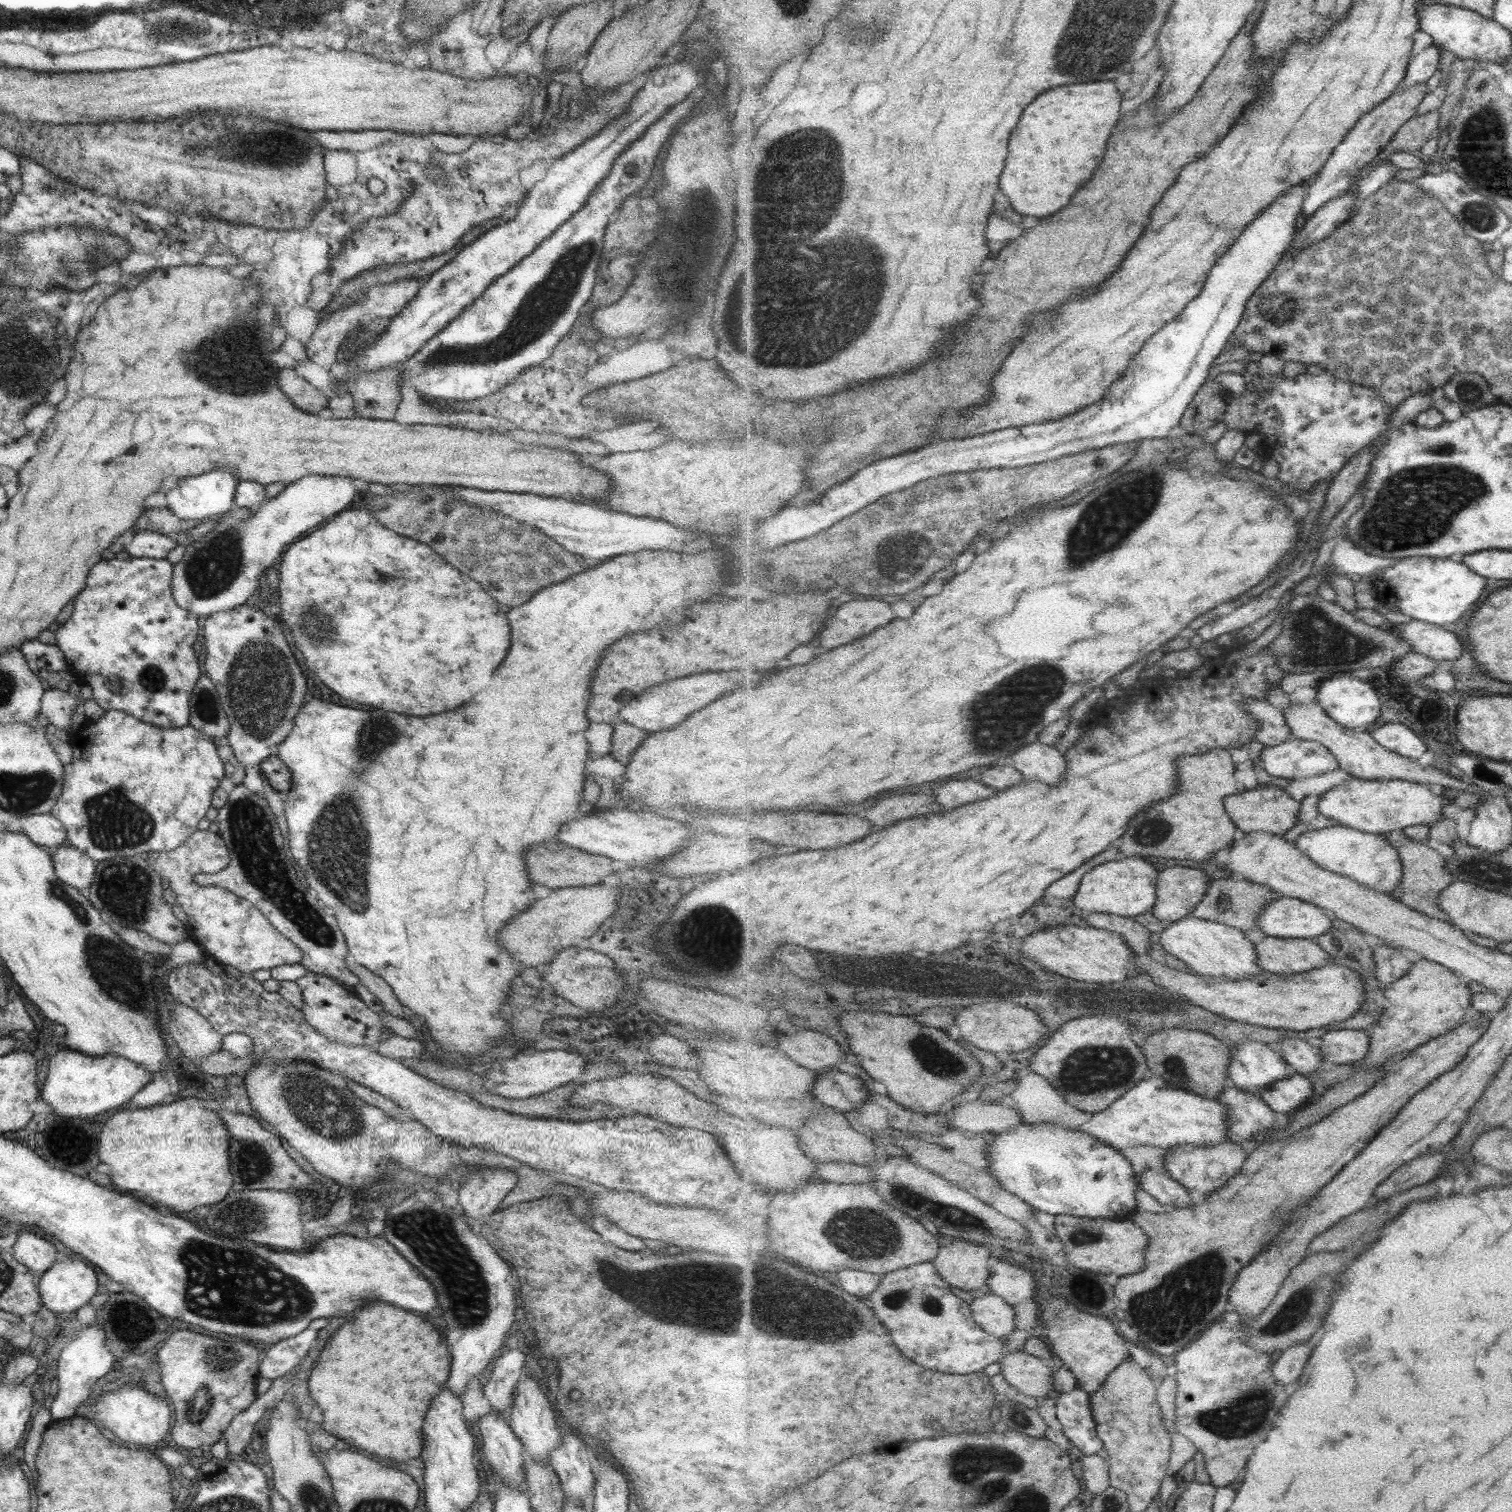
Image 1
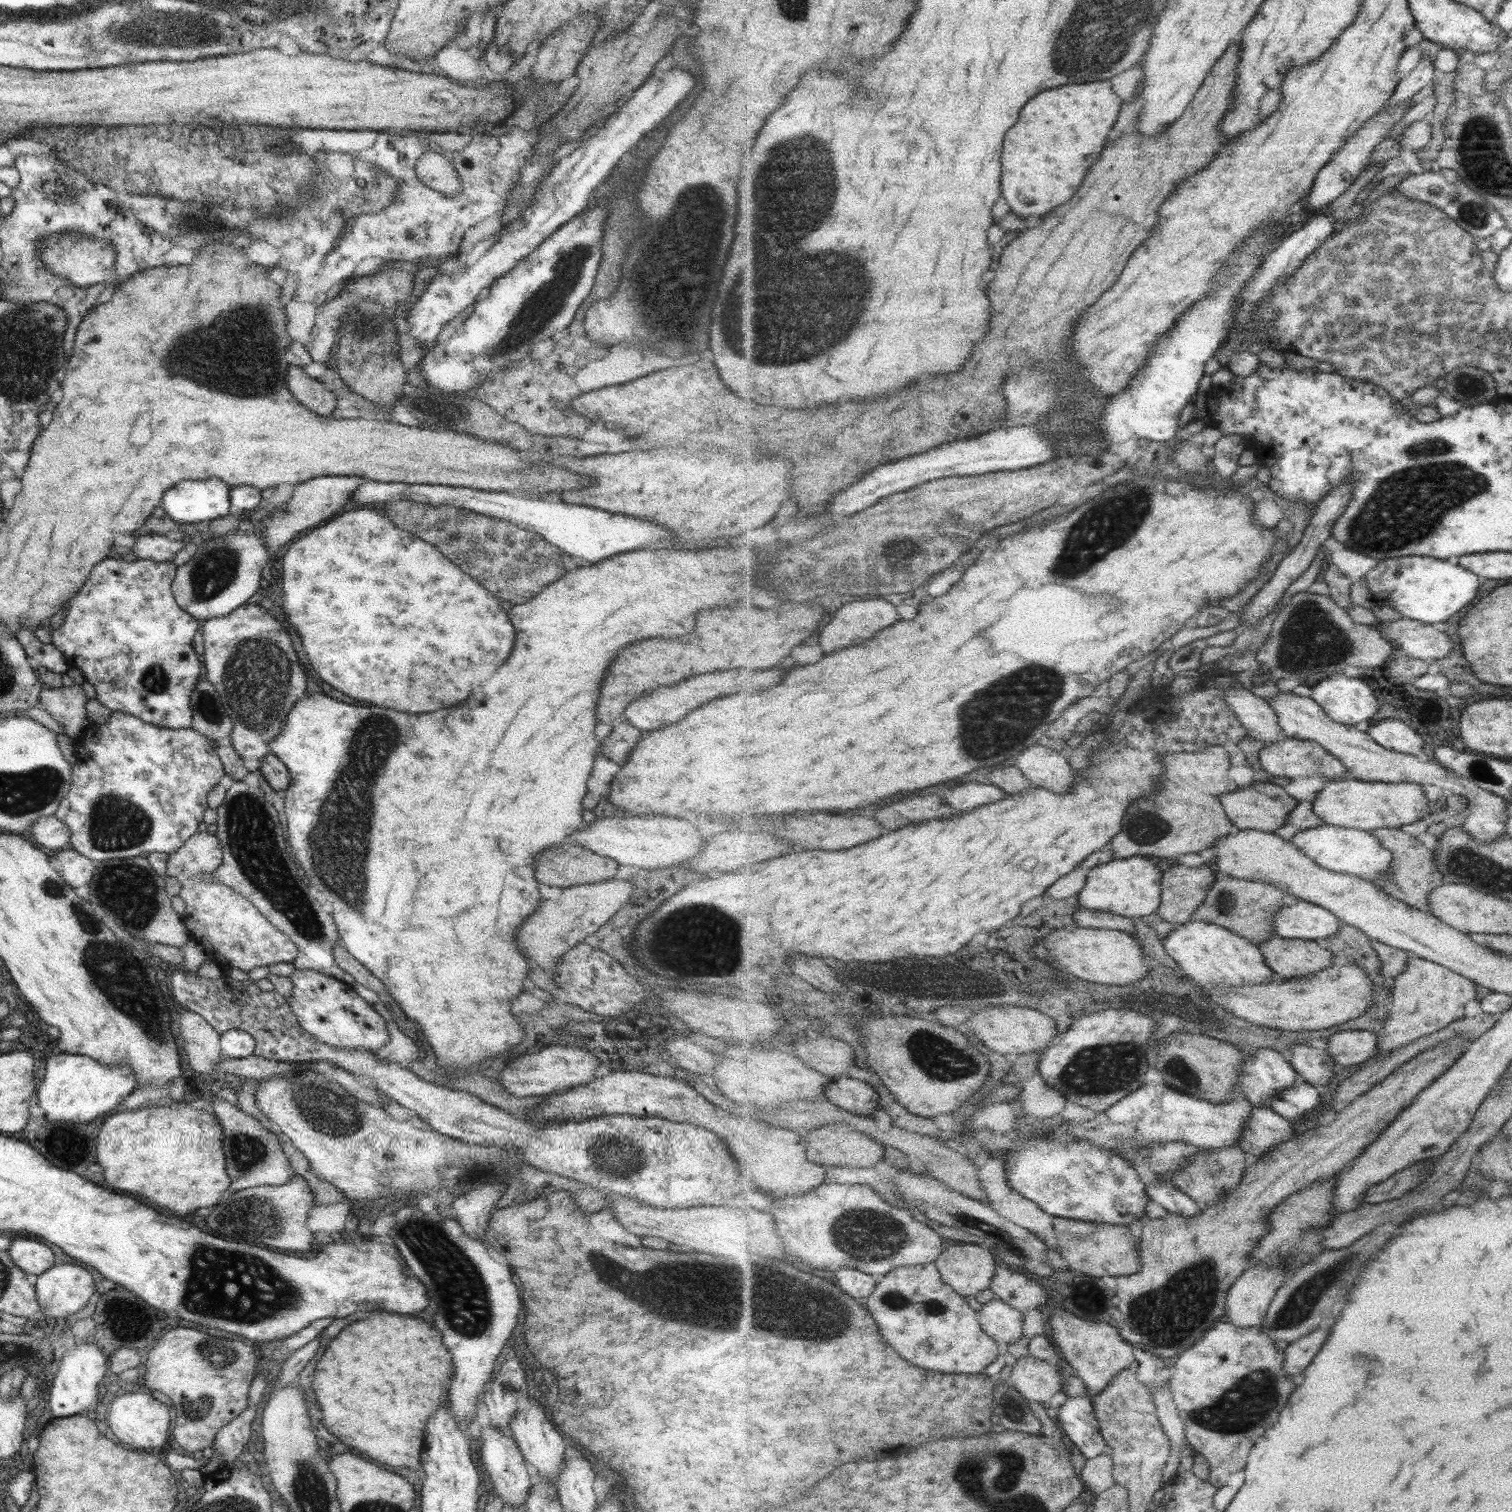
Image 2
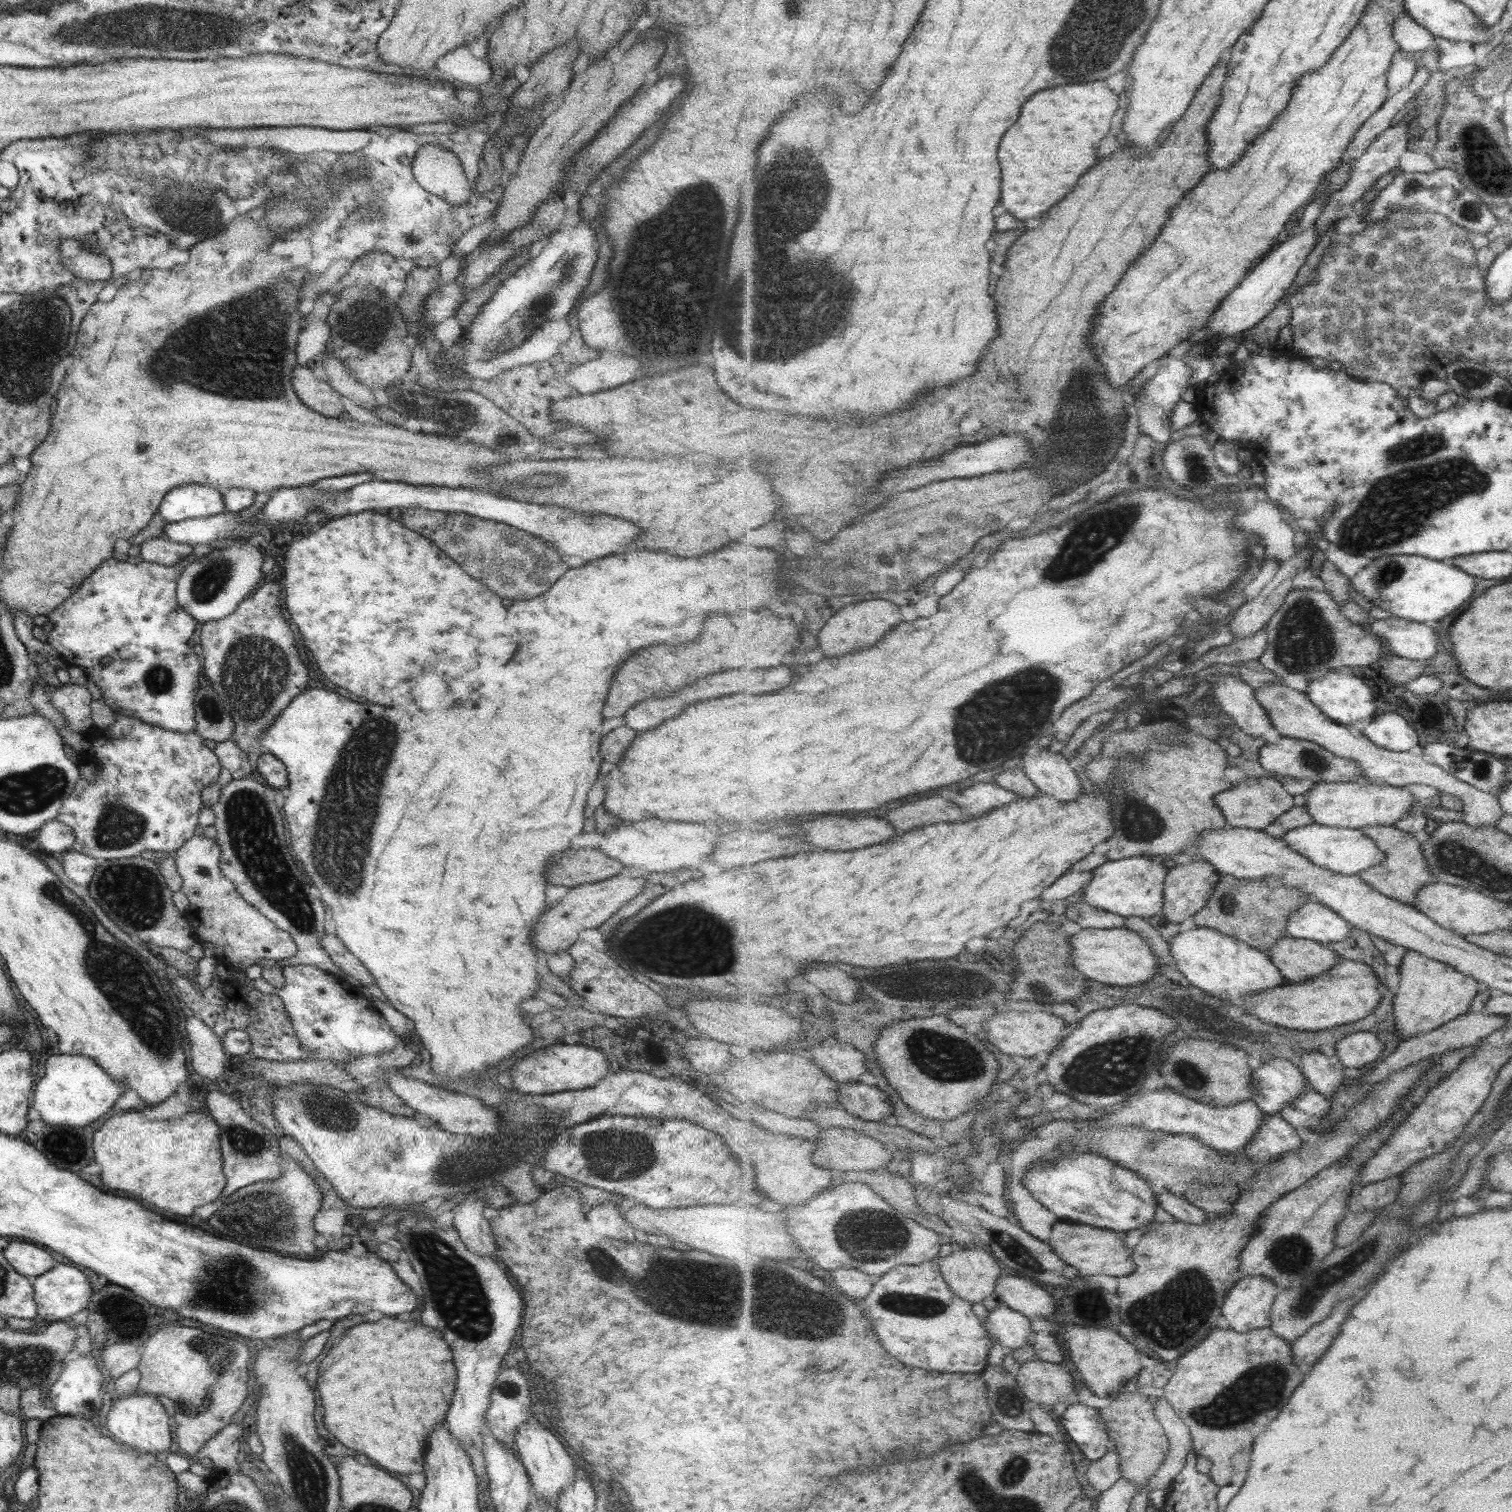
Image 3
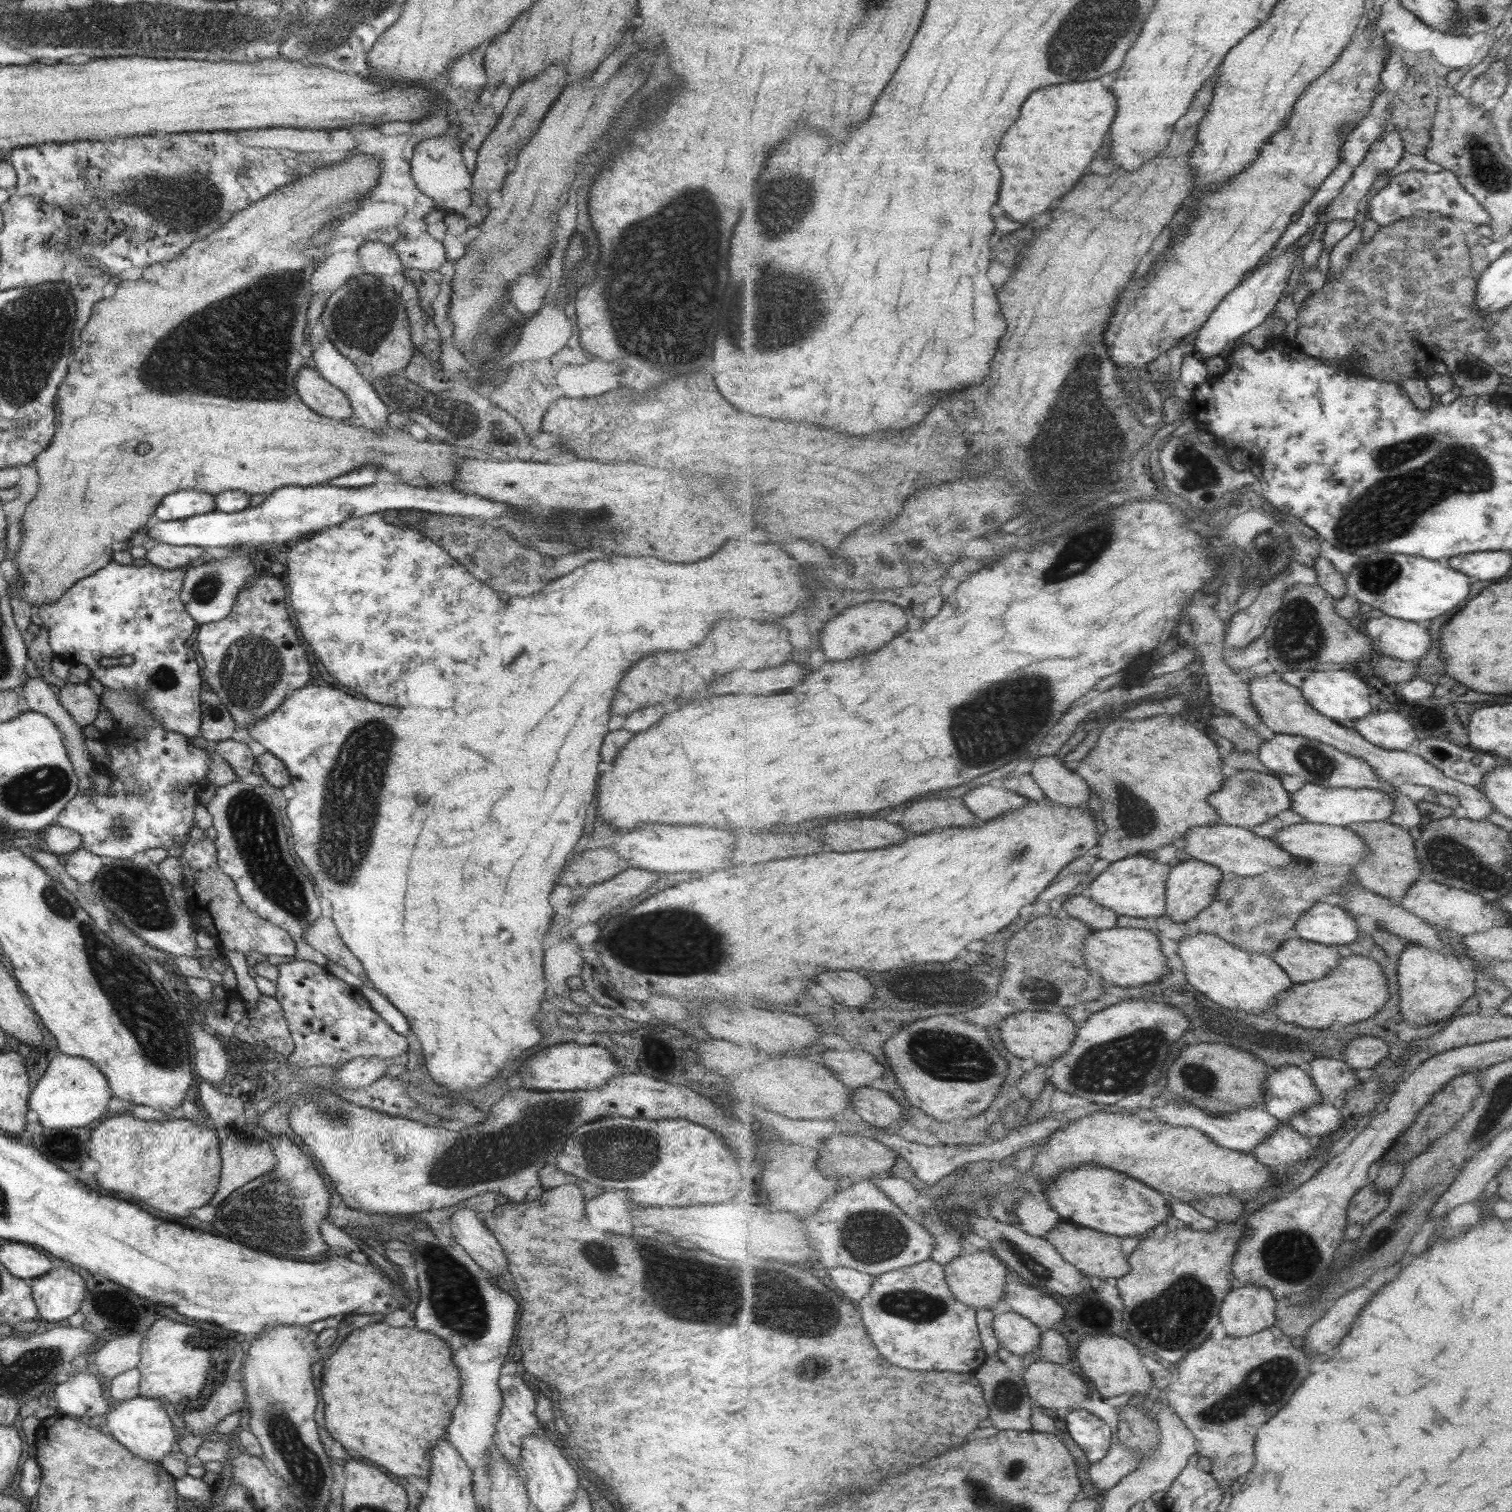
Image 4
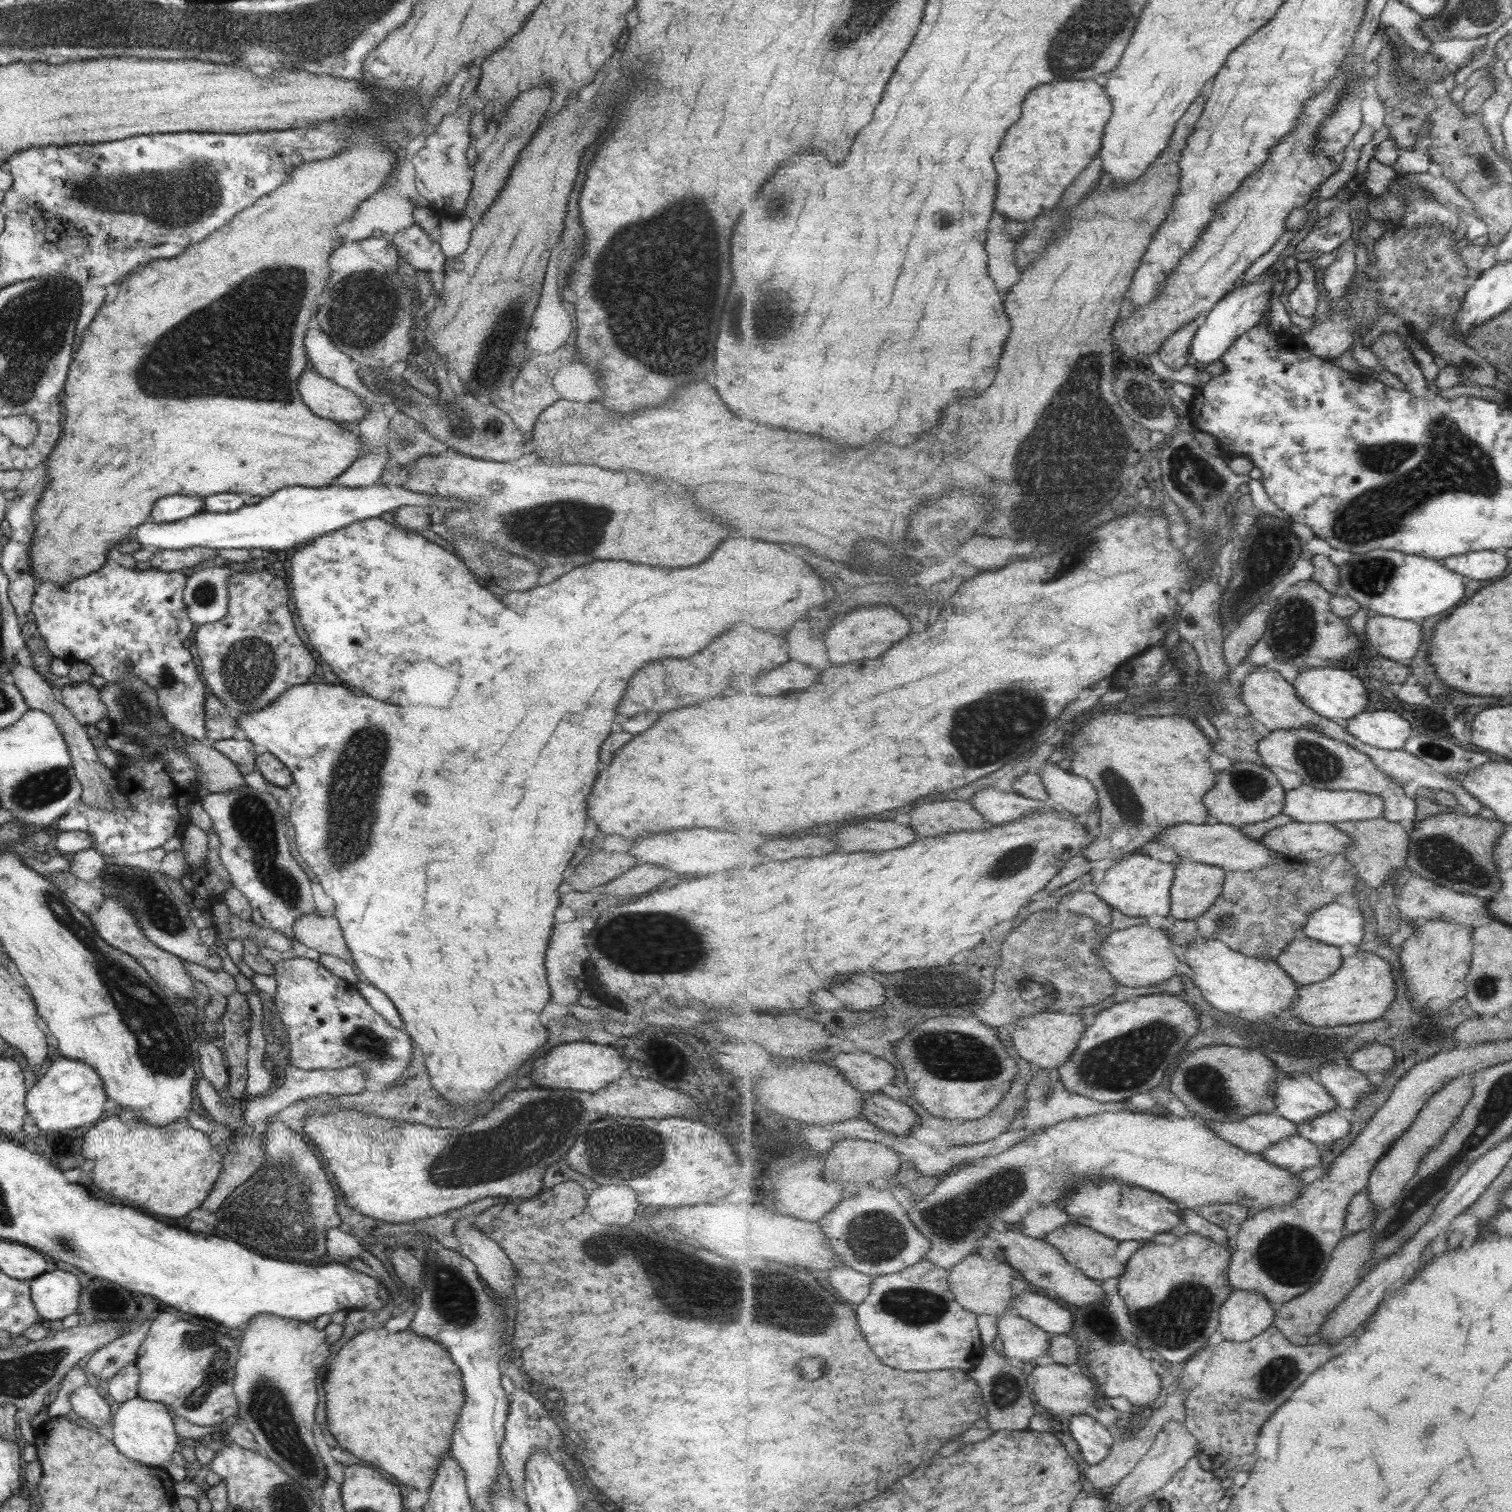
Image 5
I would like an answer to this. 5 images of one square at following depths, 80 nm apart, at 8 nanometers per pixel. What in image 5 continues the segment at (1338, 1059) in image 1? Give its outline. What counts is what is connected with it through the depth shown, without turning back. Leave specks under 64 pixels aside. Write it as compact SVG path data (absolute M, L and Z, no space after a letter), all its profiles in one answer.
M1380 1042L1364 1045L1350 1058L1350 1065L1361 1072L1392 1072L1396 1065L1396 1054L1389 1046Z

